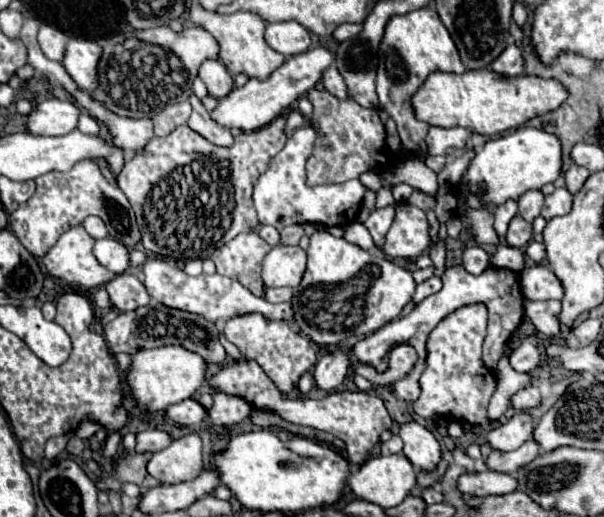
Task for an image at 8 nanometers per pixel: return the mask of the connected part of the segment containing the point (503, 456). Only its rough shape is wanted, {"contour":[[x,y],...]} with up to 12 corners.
{"contour":[[530,439],[522,447],[502,453],[494,449],[486,465],[492,471],[514,473],[540,451]]}

